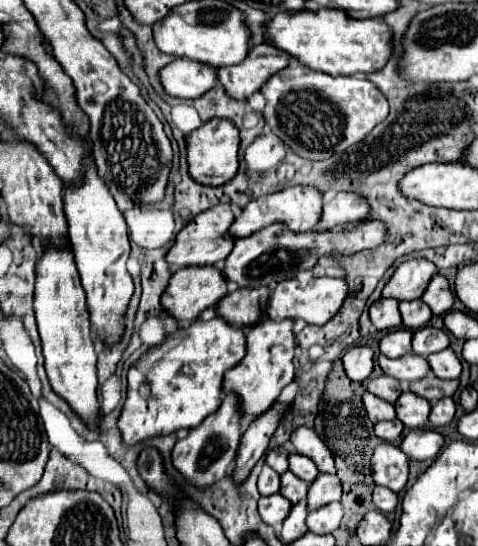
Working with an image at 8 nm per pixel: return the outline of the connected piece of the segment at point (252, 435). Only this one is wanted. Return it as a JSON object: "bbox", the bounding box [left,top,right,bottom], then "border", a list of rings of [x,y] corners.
{"bbox":[233,405,289,485],"border":[[[289,405],[283,407],[271,407],[267,413],[263,413],[263,417],[259,417],[259,421],[251,421],[251,425],[247,427],[247,431],[241,437],[241,445],[235,457],[235,467],[233,467],[233,481],[235,485],[243,483],[251,469],[255,467],[255,463],[259,461],[259,457],[265,453],[269,439],[273,437],[277,425],[279,425],[279,417],[287,411]]]}

